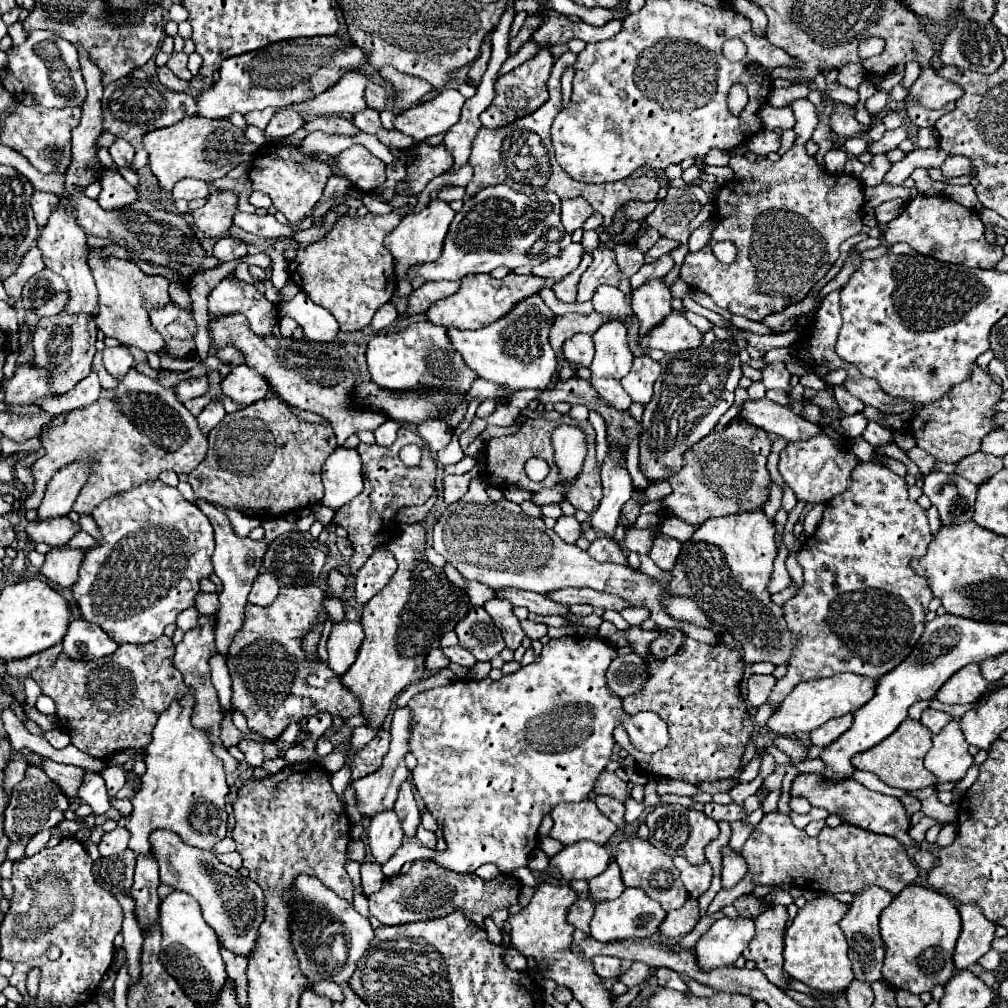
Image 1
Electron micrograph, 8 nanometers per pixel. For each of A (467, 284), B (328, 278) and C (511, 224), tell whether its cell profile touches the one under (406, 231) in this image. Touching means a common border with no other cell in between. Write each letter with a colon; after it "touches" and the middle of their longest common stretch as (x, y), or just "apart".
A: apart
B: touches (389, 250)
C: touches (441, 251)

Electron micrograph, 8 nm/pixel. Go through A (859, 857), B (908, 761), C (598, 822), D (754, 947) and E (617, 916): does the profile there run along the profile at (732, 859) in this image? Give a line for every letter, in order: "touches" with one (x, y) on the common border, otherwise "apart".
A: touches (743, 875)
B: apart
C: apart
D: apart
E: apart

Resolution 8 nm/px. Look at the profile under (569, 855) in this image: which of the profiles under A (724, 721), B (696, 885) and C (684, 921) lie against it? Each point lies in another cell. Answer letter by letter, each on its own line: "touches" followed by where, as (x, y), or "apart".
A: apart
B: apart
C: apart

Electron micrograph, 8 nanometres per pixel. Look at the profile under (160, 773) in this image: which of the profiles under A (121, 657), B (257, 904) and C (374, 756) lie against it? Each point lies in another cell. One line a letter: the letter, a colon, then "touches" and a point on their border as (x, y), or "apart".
A: touches (159, 716)
B: touches (179, 838)
C: apart

